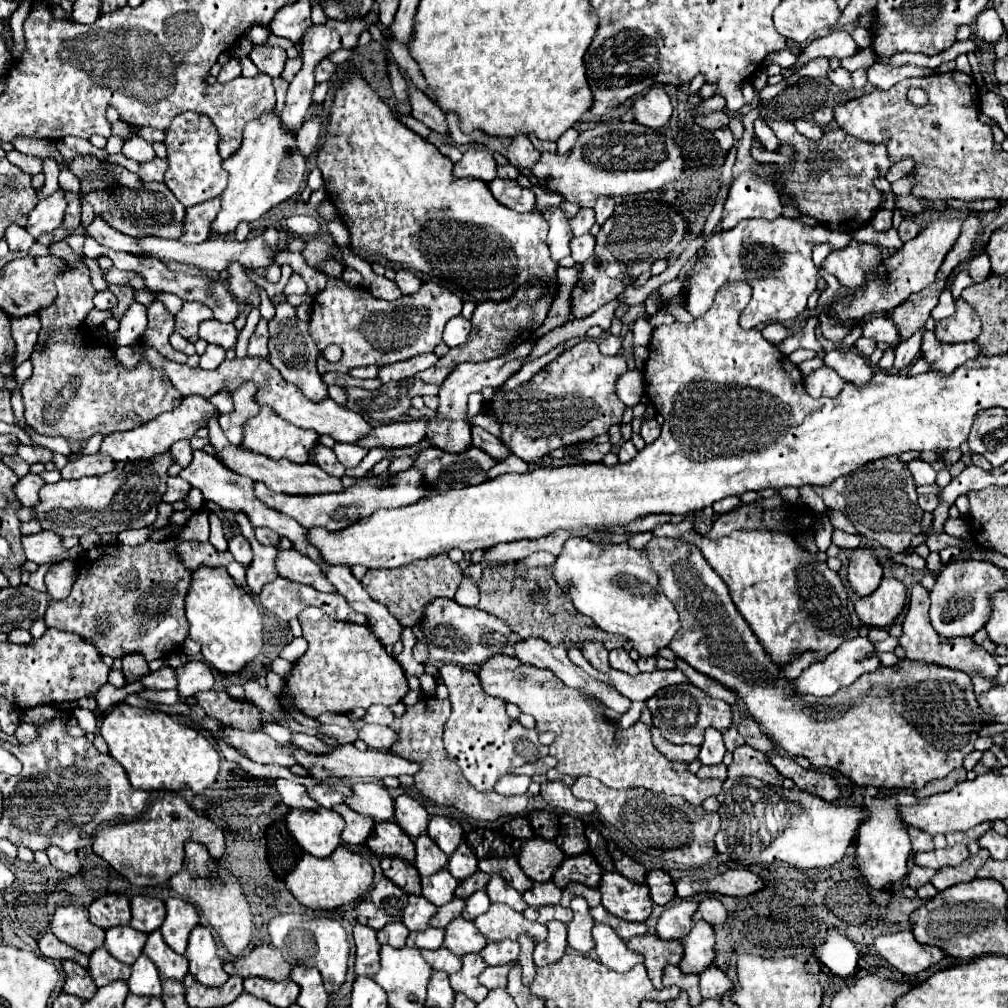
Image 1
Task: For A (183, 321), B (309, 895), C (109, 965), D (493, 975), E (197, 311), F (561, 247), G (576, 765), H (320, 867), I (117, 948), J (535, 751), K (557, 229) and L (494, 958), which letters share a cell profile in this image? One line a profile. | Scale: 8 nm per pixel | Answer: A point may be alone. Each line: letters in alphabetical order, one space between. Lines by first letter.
A E
B H
C
D
F K
G
I
J
L

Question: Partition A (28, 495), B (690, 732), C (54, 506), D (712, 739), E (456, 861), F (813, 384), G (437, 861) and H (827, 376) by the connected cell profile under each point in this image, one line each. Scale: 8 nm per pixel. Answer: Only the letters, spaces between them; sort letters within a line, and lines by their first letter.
A
B
C
D
E
F H
G

